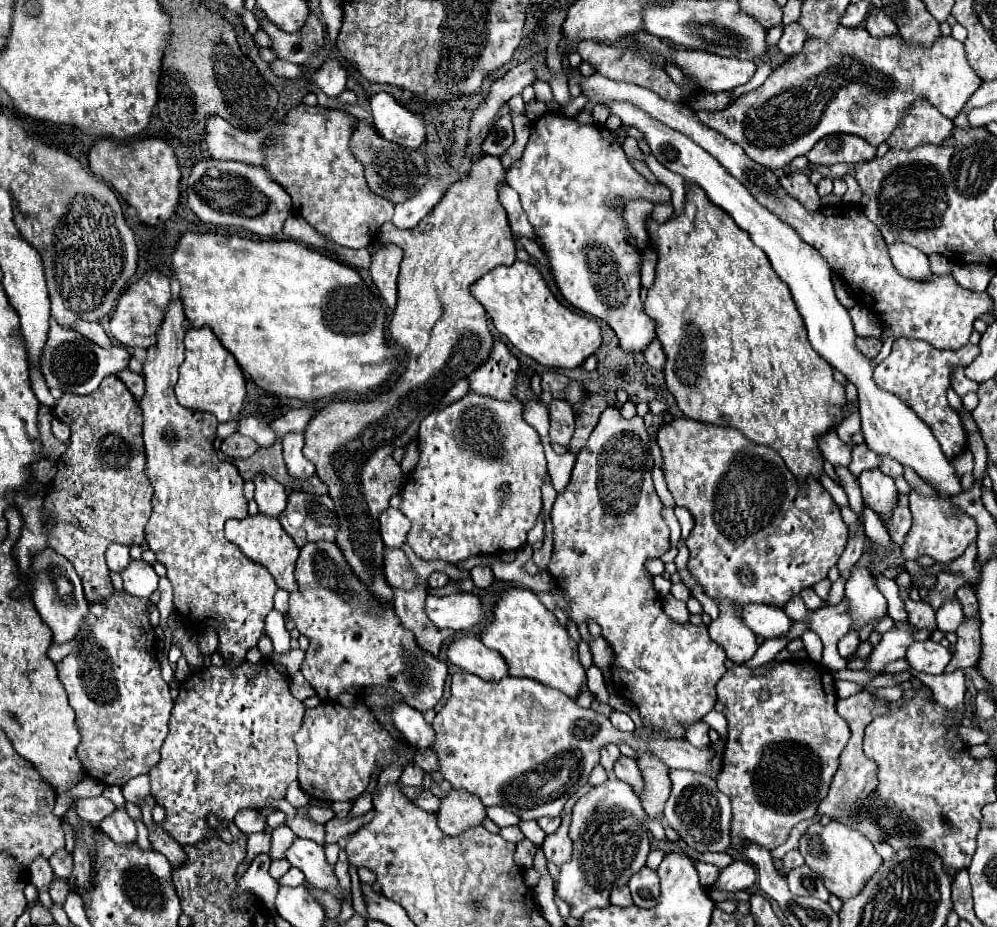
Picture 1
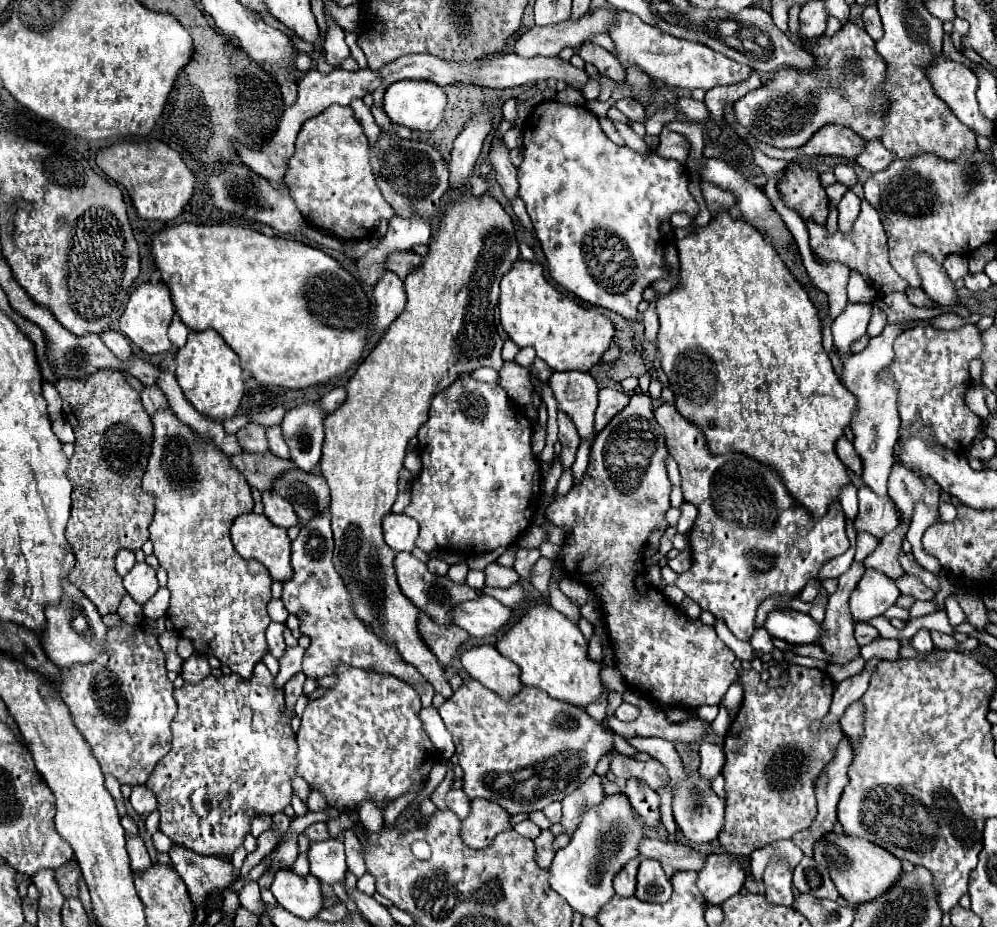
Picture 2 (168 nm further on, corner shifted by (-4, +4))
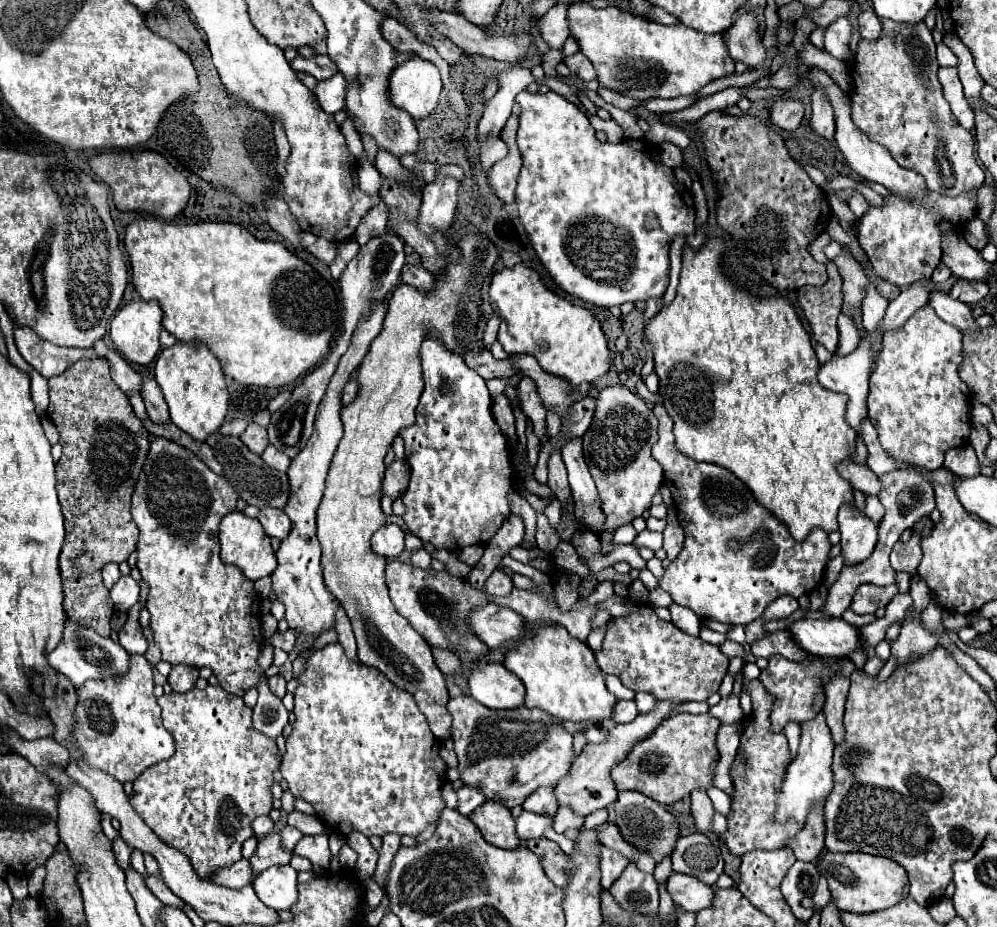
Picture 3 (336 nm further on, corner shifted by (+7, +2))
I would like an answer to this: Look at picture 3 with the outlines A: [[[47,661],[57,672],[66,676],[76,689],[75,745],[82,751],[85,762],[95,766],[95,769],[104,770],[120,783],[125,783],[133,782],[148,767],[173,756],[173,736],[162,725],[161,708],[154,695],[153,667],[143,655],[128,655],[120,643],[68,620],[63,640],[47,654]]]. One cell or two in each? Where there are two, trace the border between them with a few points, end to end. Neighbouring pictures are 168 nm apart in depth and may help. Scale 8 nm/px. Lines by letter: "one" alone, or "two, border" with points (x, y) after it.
A: two, border (130, 655), (128, 669), (124, 674), (88, 679), (76, 689)

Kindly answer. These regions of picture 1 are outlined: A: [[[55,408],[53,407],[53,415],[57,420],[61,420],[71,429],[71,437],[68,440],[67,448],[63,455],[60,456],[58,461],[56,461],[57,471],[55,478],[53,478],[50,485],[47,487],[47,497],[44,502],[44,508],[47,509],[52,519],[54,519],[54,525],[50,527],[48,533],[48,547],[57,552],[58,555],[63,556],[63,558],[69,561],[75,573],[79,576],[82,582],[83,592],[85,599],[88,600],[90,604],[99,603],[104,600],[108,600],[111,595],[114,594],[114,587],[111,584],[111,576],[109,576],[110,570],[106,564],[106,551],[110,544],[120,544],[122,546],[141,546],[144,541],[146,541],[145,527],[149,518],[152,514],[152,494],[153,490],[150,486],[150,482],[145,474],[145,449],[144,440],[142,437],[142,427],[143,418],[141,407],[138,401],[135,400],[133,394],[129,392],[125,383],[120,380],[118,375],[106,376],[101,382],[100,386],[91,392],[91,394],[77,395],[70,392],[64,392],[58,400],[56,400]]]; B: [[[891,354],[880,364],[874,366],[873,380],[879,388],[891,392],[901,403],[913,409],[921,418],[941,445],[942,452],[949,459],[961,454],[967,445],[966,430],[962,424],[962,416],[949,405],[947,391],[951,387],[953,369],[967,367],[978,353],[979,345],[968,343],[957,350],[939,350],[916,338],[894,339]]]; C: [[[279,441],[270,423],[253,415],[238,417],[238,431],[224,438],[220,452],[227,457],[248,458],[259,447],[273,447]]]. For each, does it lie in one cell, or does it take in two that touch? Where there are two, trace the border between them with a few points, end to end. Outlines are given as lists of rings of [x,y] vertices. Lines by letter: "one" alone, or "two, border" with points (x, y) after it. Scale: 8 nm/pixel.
A: one
B: one
C: two, border (237, 431), (242, 435), (247, 435), (260, 446)

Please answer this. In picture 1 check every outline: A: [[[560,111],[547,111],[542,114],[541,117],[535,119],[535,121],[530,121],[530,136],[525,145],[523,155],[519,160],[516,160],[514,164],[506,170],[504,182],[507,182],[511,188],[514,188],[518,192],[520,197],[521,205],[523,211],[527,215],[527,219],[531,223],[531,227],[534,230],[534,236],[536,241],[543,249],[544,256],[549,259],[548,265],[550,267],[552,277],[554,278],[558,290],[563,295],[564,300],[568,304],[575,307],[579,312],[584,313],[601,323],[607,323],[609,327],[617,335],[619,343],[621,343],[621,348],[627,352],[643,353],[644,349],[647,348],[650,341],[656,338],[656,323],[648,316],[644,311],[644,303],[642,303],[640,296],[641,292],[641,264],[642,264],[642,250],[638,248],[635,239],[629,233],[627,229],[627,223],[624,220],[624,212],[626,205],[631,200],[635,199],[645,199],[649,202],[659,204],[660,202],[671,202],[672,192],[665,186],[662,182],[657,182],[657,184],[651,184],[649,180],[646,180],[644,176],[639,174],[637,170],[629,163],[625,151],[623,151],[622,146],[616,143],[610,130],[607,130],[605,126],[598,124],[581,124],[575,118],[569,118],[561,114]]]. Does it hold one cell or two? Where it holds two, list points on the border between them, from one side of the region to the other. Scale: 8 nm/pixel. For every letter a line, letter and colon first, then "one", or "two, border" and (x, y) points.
A: one

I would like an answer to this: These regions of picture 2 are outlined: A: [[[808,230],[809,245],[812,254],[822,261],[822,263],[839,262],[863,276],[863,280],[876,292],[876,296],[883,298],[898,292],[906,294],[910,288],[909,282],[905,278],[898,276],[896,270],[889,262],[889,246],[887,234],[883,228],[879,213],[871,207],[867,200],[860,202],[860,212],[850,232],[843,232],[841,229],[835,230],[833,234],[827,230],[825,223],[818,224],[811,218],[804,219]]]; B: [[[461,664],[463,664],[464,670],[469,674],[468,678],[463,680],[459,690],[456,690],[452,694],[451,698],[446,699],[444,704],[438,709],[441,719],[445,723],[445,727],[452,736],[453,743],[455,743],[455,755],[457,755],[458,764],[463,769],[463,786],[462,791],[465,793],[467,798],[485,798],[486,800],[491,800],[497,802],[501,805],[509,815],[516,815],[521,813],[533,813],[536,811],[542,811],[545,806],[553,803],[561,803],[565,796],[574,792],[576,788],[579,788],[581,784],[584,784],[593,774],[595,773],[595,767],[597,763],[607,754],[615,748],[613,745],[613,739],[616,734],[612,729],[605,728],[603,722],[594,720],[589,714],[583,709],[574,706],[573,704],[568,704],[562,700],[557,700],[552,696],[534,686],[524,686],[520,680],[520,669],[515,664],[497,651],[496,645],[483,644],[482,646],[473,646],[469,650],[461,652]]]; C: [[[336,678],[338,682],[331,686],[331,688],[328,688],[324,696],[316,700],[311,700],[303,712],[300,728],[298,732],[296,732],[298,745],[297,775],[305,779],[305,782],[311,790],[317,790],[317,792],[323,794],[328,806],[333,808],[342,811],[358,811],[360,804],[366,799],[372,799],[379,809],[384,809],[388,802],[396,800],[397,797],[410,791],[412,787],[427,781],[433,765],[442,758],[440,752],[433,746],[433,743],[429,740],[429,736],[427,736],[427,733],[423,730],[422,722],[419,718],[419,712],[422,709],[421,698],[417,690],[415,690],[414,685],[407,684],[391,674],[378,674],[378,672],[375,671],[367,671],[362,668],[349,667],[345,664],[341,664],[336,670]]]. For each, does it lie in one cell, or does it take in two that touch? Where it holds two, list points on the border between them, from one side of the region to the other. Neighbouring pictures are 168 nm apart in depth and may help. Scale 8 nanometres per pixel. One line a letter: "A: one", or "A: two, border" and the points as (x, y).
A: one
B: two, border (469, 677), (480, 681), (502, 698), (516, 694), (523, 685)
C: one

